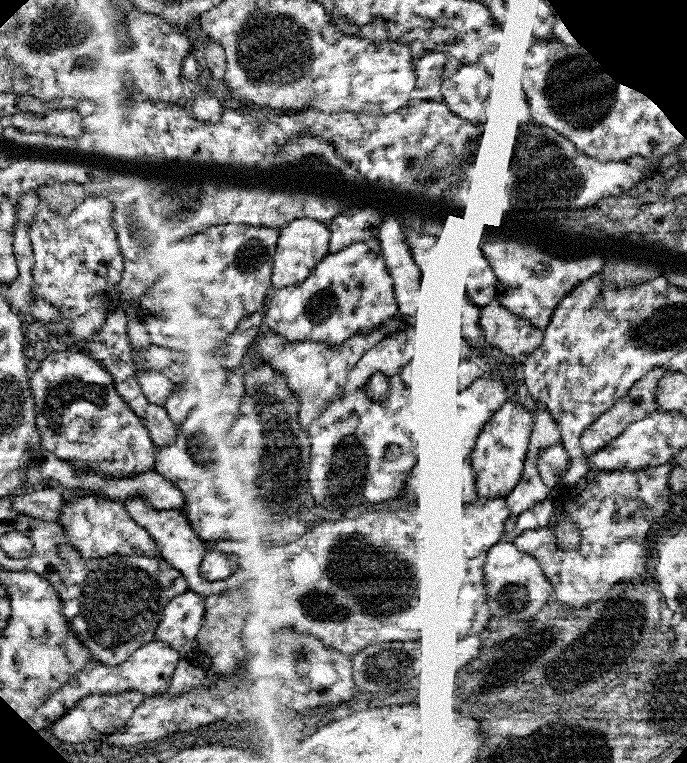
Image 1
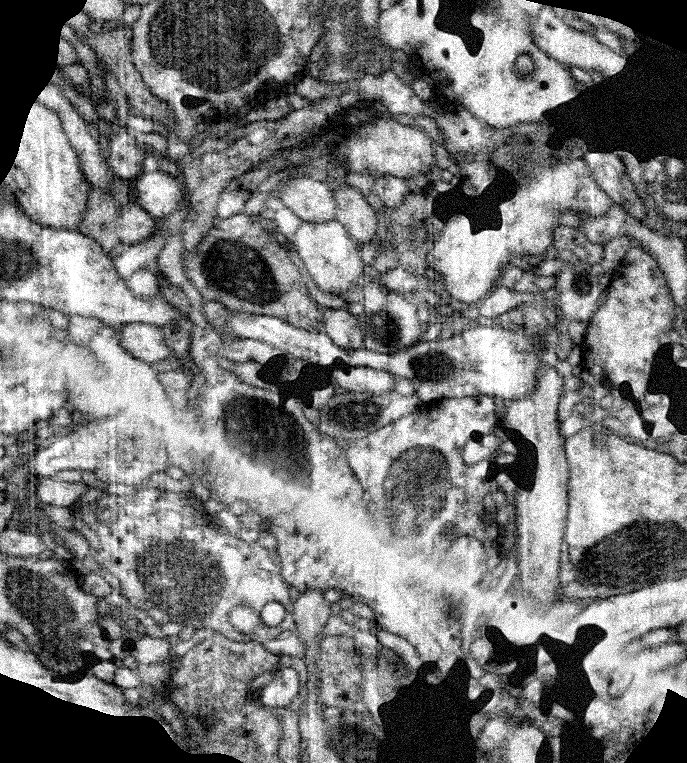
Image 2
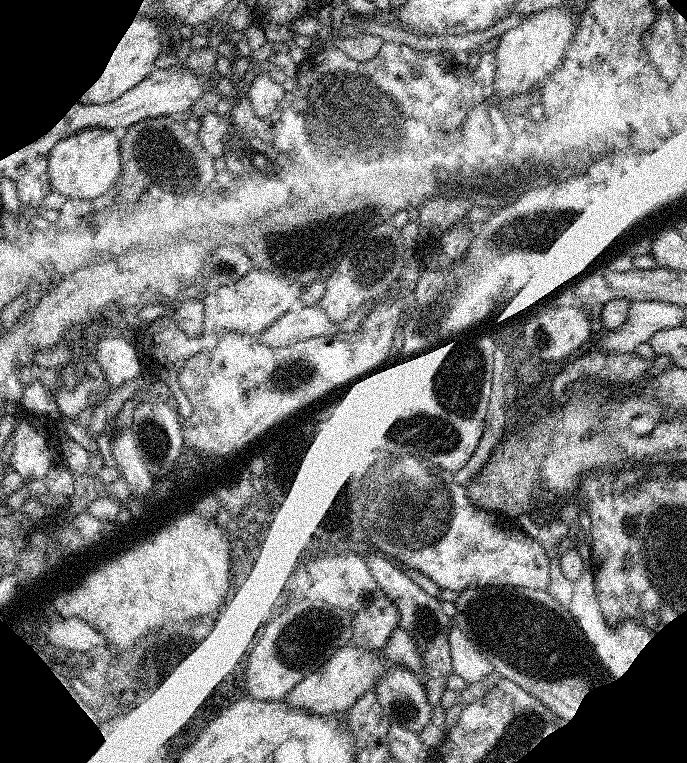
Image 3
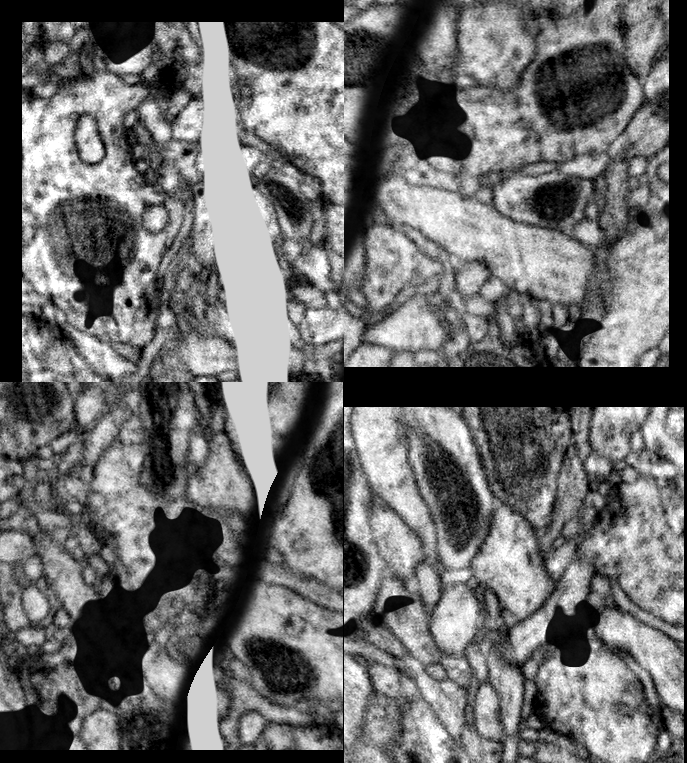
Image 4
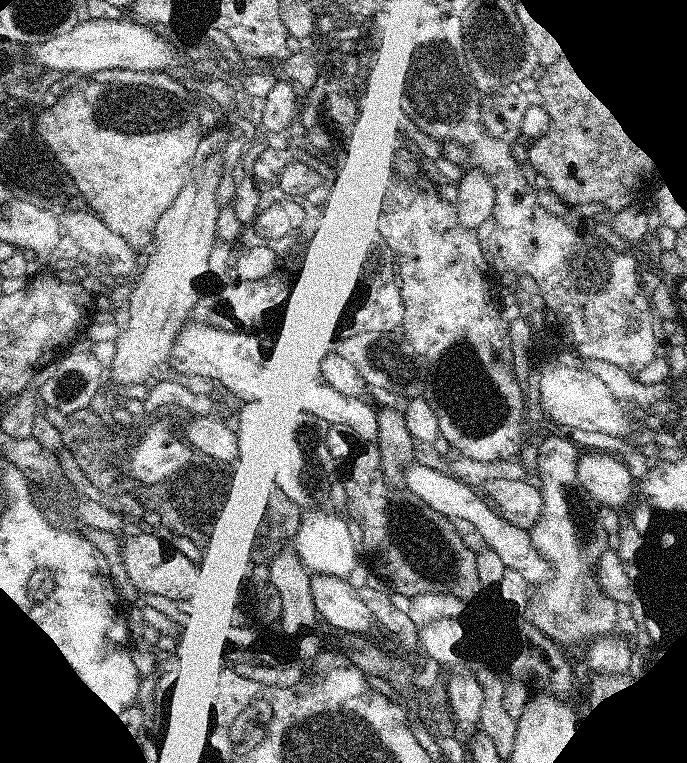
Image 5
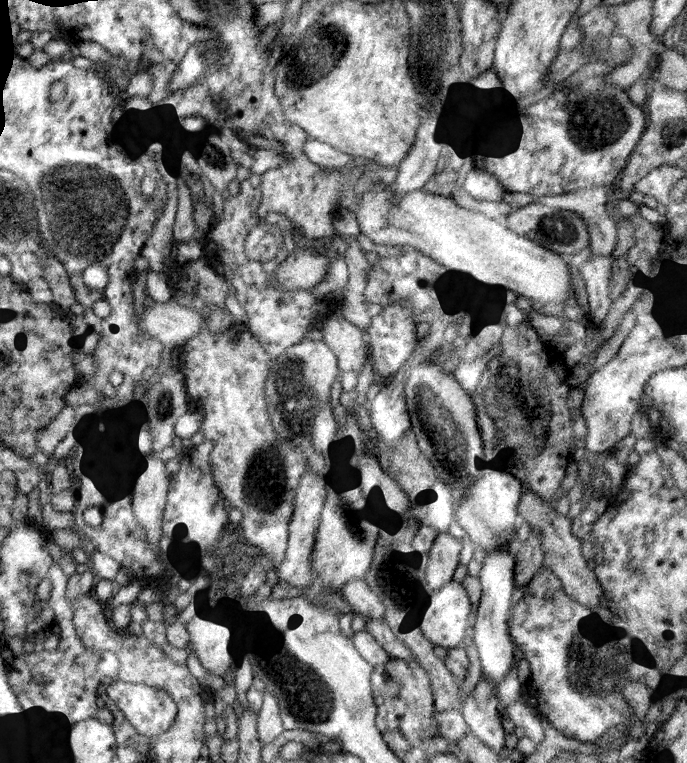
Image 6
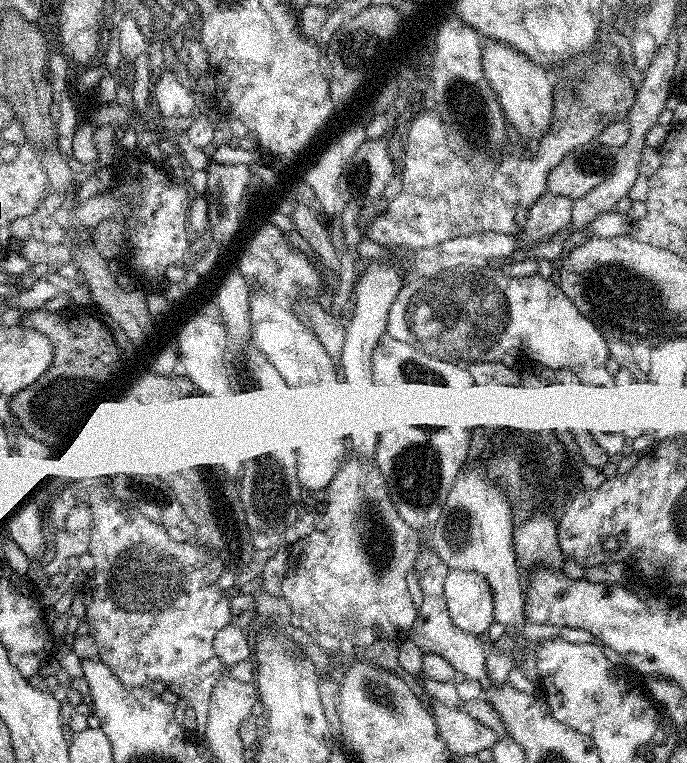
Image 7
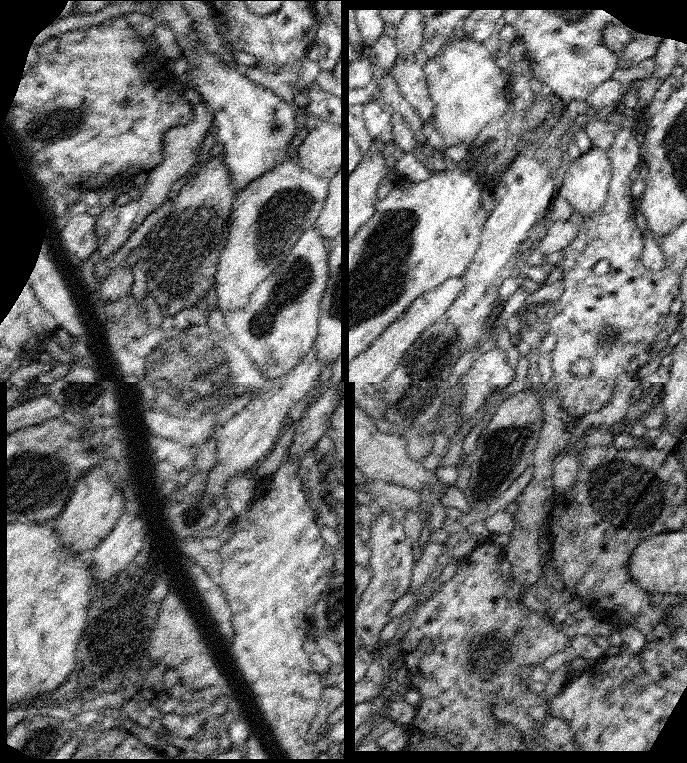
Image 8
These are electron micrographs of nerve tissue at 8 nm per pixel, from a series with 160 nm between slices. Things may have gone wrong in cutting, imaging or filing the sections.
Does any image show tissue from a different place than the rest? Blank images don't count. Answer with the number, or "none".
1

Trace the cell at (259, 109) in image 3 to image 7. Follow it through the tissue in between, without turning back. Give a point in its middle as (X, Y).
(67, 545)

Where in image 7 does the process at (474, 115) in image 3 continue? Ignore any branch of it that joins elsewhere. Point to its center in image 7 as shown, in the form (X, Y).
(231, 645)

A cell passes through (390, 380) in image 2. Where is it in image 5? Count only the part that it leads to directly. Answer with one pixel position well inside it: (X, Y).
(343, 378)

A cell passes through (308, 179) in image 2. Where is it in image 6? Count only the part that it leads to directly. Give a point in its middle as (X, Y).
(492, 634)

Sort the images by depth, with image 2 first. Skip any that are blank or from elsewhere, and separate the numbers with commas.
2, 5, 6, 4, 8, 7, 3

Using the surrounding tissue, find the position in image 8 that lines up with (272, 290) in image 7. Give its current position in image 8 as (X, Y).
(359, 443)

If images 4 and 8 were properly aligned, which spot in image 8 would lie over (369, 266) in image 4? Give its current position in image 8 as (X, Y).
(229, 436)

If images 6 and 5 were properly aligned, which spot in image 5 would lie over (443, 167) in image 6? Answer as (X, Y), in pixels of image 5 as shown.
(110, 279)

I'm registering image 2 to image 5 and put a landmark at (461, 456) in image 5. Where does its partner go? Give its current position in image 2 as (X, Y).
(225, 366)

